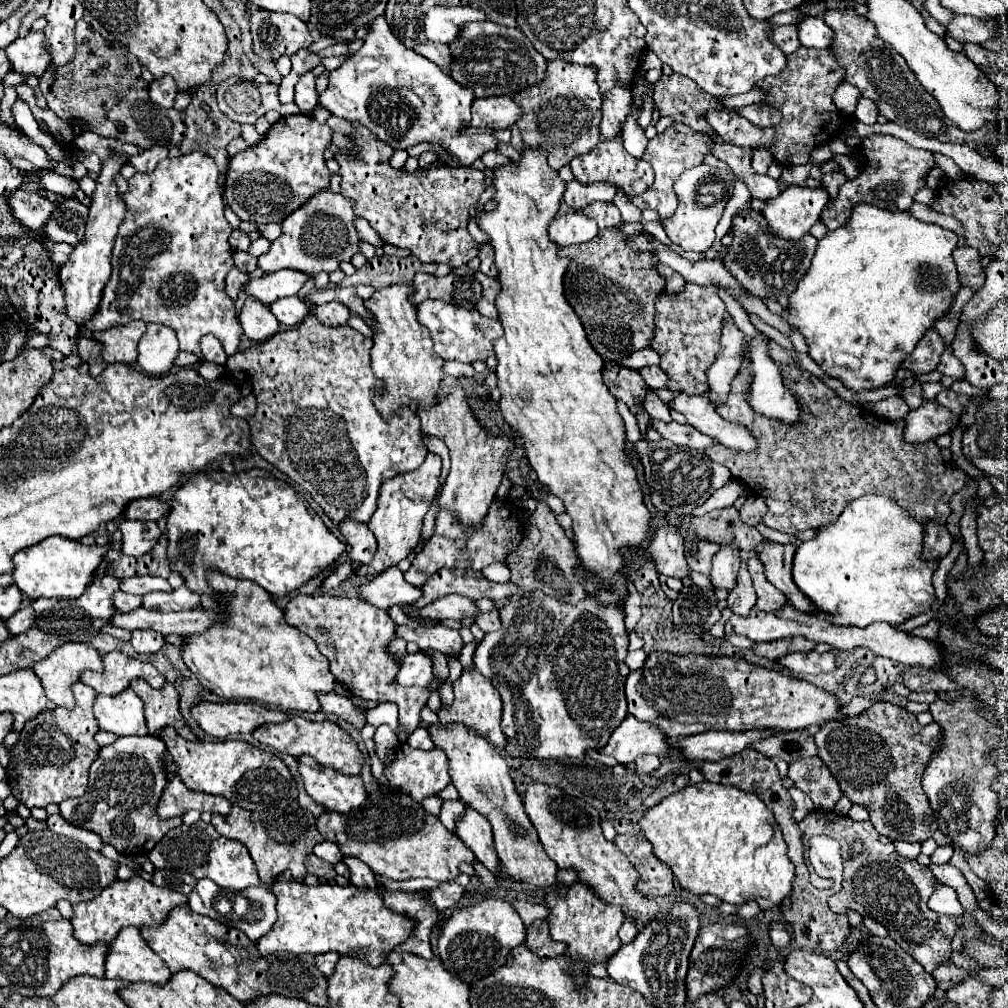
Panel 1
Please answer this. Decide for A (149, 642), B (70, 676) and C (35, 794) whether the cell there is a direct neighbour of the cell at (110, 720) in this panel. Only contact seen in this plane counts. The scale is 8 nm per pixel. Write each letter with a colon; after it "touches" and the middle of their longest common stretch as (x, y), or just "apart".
A: apart
B: apart
C: touches (93, 713)

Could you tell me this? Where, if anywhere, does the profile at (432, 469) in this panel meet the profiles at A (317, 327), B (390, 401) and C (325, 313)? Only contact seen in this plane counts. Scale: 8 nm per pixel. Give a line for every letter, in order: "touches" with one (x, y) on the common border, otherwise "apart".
A: touches (391, 478)
B: apart
C: apart

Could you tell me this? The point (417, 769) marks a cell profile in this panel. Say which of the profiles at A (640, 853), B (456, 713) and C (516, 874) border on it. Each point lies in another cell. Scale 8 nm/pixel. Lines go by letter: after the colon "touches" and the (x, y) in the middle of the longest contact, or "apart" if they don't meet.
A: apart
B: apart
C: touches (448, 762)

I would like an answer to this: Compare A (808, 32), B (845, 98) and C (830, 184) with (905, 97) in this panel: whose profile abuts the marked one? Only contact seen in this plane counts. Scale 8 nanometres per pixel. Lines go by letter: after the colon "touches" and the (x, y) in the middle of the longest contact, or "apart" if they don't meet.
A: touches (830, 28)
B: touches (853, 85)
C: apart

